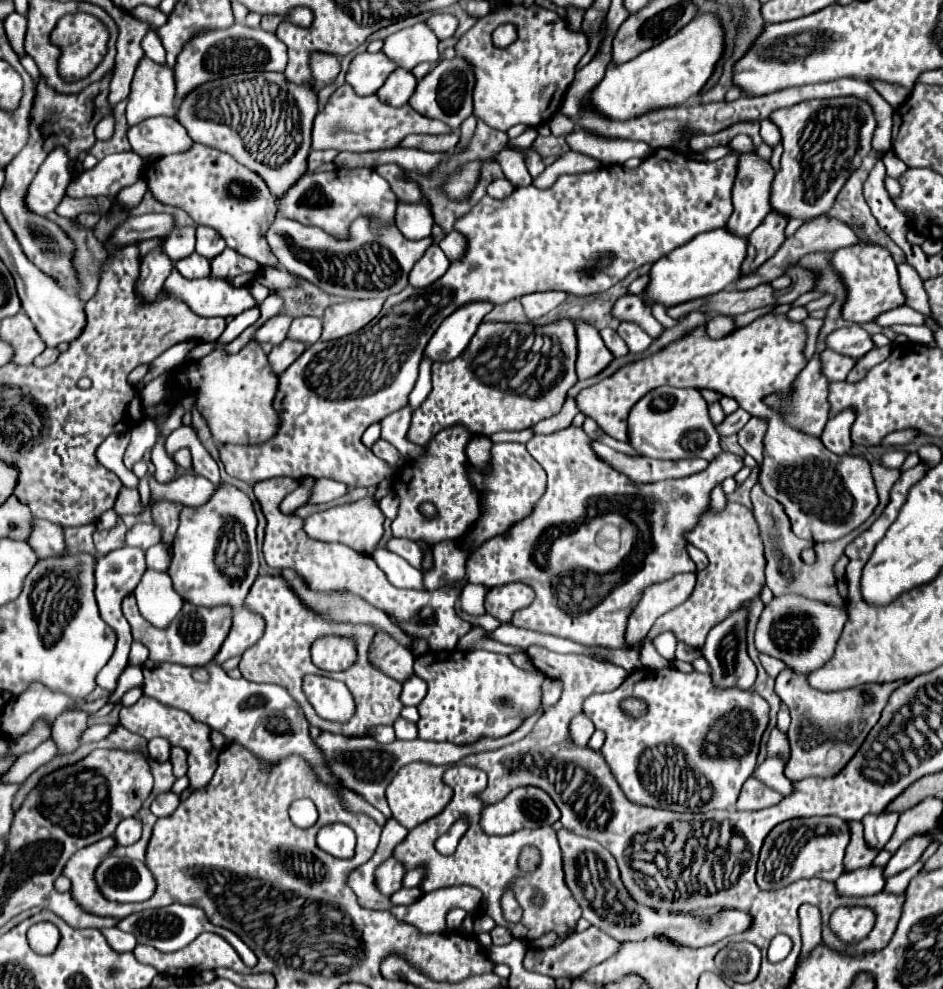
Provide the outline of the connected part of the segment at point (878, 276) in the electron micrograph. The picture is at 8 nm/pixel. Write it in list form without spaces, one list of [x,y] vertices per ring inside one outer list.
[[[858,239],[858,243],[850,247],[836,249],[830,257],[832,269],[844,283],[846,301],[842,305],[842,319],[850,323],[868,323],[882,311],[904,305],[904,293],[898,285],[898,271],[890,251],[878,243]]]

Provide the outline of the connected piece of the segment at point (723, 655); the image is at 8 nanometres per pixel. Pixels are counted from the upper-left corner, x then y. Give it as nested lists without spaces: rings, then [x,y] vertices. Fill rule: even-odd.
[[[738,609],[720,625],[712,627],[702,647],[702,655],[710,665],[710,677],[716,689],[750,689],[756,679],[756,667],[746,653],[746,611]]]

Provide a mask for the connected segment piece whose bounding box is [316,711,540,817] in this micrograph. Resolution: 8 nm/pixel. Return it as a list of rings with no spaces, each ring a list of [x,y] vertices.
[[[534,711],[530,717],[524,719],[524,729],[514,729],[512,735],[504,735],[498,739],[480,739],[476,741],[476,745],[468,745],[468,749],[464,749],[464,745],[456,745],[456,743],[448,743],[448,741],[394,741],[390,745],[382,745],[372,737],[344,737],[344,735],[334,735],[328,731],[322,731],[320,737],[316,739],[316,743],[320,743],[320,749],[324,749],[324,755],[332,767],[332,773],[340,779],[340,783],[356,793],[360,793],[368,803],[372,803],[376,809],[380,809],[386,817],[390,817],[390,809],[384,797],[386,785],[394,779],[394,775],[408,763],[412,761],[422,761],[428,765],[456,765],[462,757],[470,755],[470,753],[478,753],[478,751],[488,751],[488,749],[496,749],[514,741],[520,741],[528,731],[532,731],[532,725],[538,721],[540,711]]]

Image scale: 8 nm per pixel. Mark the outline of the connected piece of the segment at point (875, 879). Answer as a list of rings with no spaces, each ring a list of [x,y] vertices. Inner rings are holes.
[[[864,867],[844,873],[838,881],[834,881],[834,885],[840,897],[868,897],[882,891],[884,877],[880,867]]]

